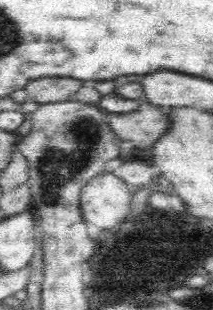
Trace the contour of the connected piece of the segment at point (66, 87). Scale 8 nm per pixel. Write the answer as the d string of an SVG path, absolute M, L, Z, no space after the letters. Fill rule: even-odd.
M41 78L27 83L27 101L40 105L74 101L84 83L71 78Z

